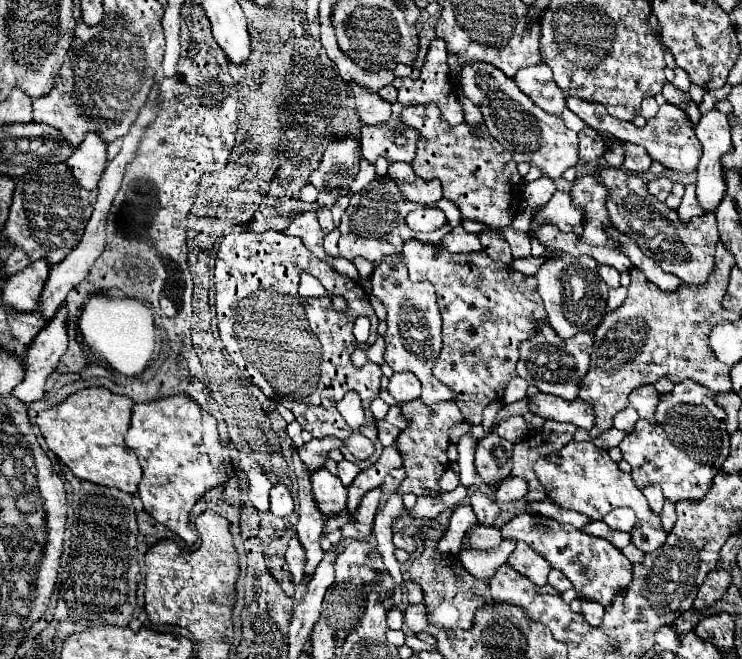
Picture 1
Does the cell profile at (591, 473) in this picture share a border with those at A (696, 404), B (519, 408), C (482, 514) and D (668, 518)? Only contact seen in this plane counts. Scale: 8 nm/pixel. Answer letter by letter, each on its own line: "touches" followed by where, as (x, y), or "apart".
A: touches (634, 481)
B: apart
C: apart
D: touches (661, 524)

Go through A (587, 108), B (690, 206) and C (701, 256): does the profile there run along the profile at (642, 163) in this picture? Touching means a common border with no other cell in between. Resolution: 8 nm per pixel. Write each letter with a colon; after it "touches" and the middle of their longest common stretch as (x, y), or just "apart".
A: touches (642, 147)
B: apart
C: touches (629, 172)

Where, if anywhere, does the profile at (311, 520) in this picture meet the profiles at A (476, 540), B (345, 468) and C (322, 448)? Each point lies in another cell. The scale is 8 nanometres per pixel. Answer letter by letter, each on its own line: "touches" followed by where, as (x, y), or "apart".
A: apart
B: apart
C: touches (302, 460)

